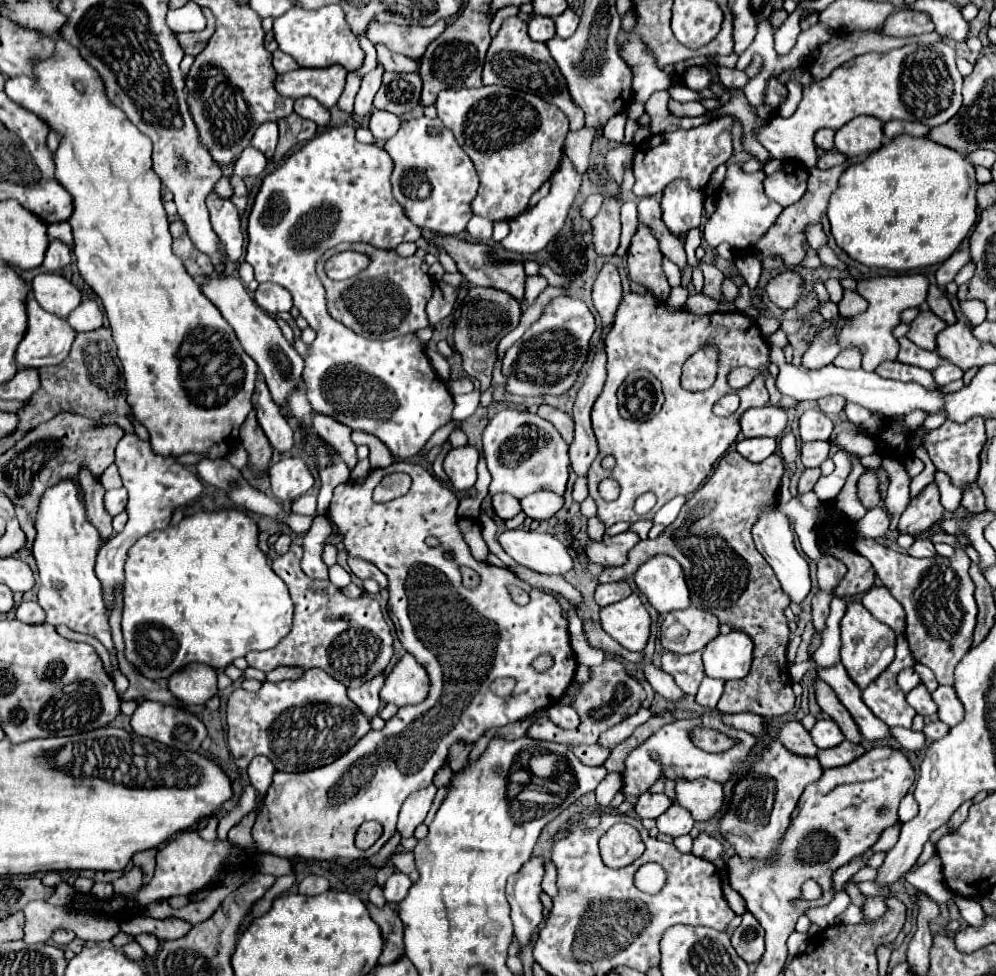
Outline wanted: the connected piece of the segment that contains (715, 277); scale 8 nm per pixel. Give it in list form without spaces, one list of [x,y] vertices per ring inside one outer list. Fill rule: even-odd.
[[[699,261],[697,265],[705,277],[705,295],[709,297],[721,297],[721,281],[723,281],[723,273],[715,267],[715,265],[709,265],[705,261]]]

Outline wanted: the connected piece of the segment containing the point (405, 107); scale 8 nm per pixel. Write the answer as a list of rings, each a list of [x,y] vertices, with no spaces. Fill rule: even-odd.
[[[385,73],[383,85],[375,95],[373,107],[395,115],[405,115],[419,105],[421,77],[419,73]]]

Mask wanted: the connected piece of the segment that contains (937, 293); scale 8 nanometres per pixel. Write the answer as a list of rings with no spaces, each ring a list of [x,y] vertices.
[[[931,285],[931,287],[929,287],[927,303],[929,303],[931,311],[933,311],[937,317],[941,317],[947,325],[951,325],[951,323],[957,321],[957,319],[955,319],[955,313],[953,313],[953,307],[951,307],[951,303],[949,303],[949,299],[947,299],[947,295],[945,295],[937,285]]]

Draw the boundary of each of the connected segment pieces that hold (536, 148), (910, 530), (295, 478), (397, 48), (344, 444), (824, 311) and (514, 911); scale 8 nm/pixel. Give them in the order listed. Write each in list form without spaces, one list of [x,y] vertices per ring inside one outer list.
[[[505,85],[443,91],[435,109],[477,167],[481,185],[471,205],[473,213],[491,221],[507,221],[525,213],[531,195],[553,175],[563,157],[567,115],[537,95],[517,93]]]
[[[929,483],[909,505],[909,509],[901,515],[897,529],[907,535],[921,535],[935,529],[945,519],[945,507],[939,501],[937,483]]]
[[[283,457],[269,469],[271,491],[279,501],[295,501],[313,485],[313,475],[303,459]]]
[[[371,21],[367,29],[367,37],[371,39],[371,43],[383,43],[395,53],[403,53],[407,57],[419,59],[425,53],[427,45],[443,31],[445,31],[445,21],[437,21],[431,27],[421,27],[421,25],[399,27],[393,23]]]
[[[315,415],[313,429],[337,451],[337,455],[345,461],[345,465],[349,469],[353,469],[357,465],[355,443],[351,441],[351,429],[347,425],[341,425],[325,415]]]
[[[831,301],[820,302],[819,309],[812,313],[820,314],[825,320],[829,320],[838,314],[838,307],[837,304]]]
[[[531,857],[523,869],[507,881],[507,901],[515,929],[513,935],[519,943],[519,949],[525,949],[531,943],[533,931],[543,921],[543,905],[539,899],[541,879],[543,861],[539,857]]]

